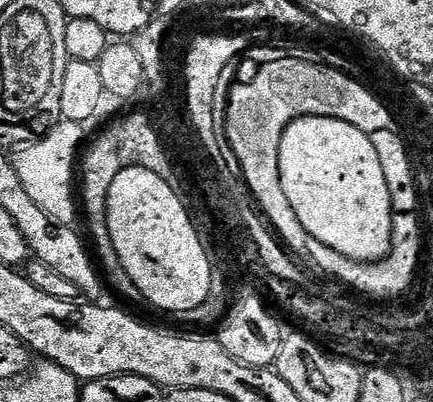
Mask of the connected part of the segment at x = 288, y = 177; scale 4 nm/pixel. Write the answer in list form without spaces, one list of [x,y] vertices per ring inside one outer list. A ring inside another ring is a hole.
[[[304,116],[287,126],[279,142],[279,174],[283,194],[287,194],[287,202],[291,202],[291,210],[295,210],[306,233],[326,244],[330,252],[338,252],[358,262],[382,260],[389,253],[391,230],[395,226],[391,192],[387,190],[387,178],[383,178],[384,165],[379,162],[378,145],[369,140],[372,140],[370,133],[347,122]]]

